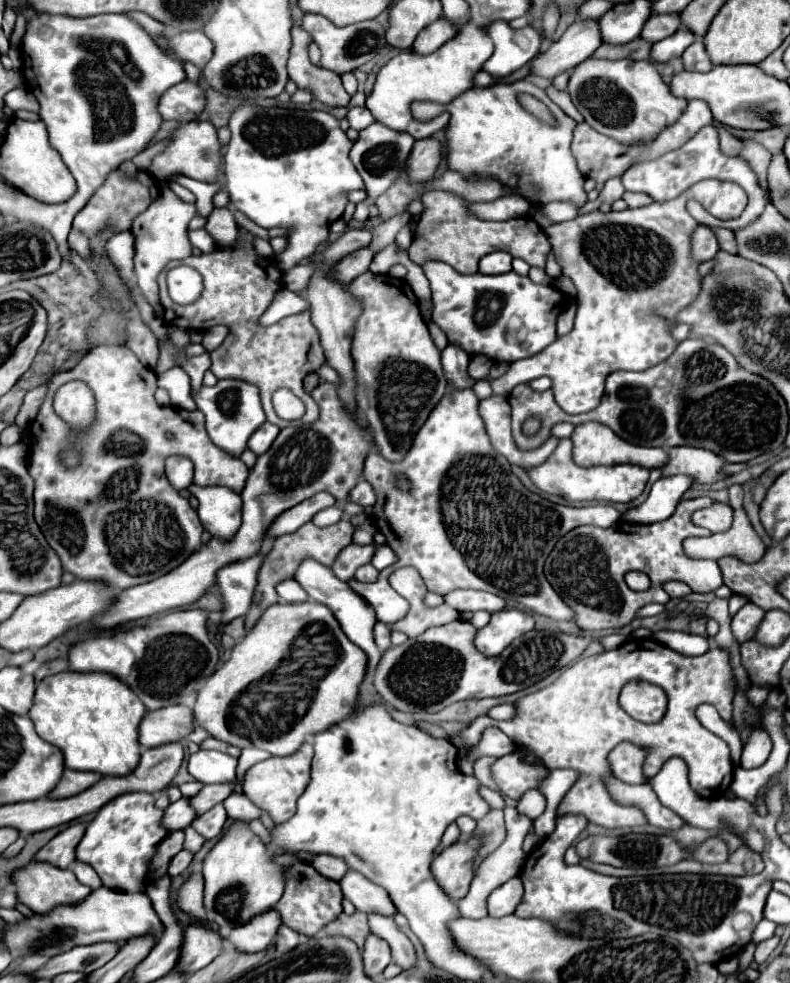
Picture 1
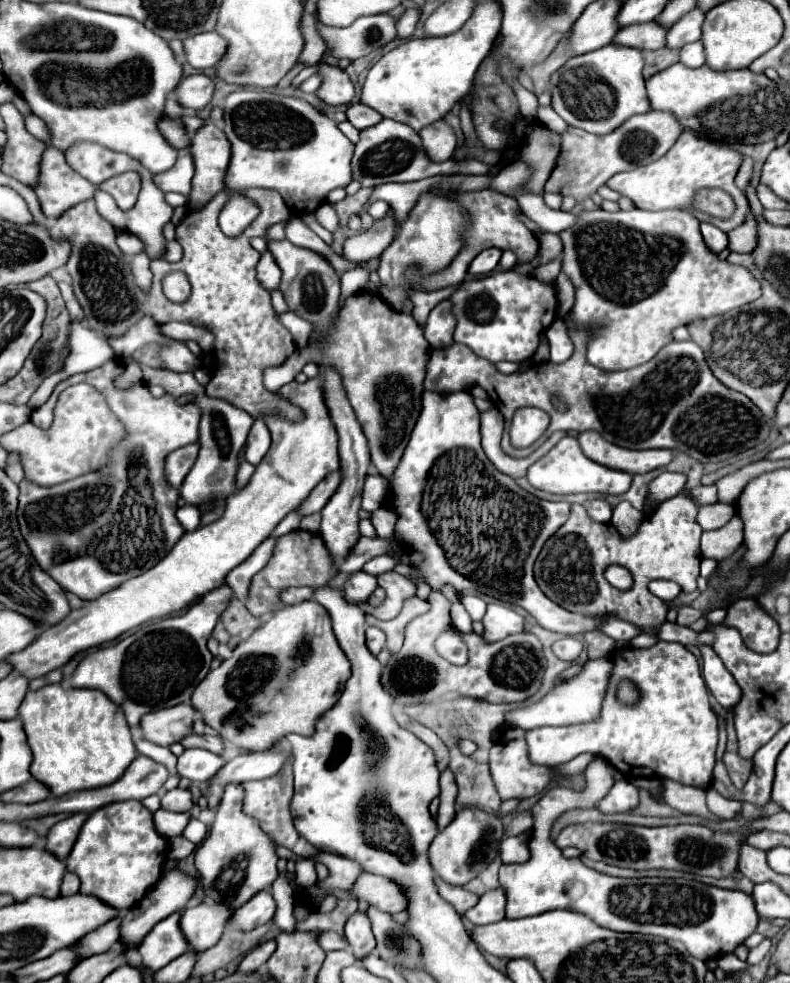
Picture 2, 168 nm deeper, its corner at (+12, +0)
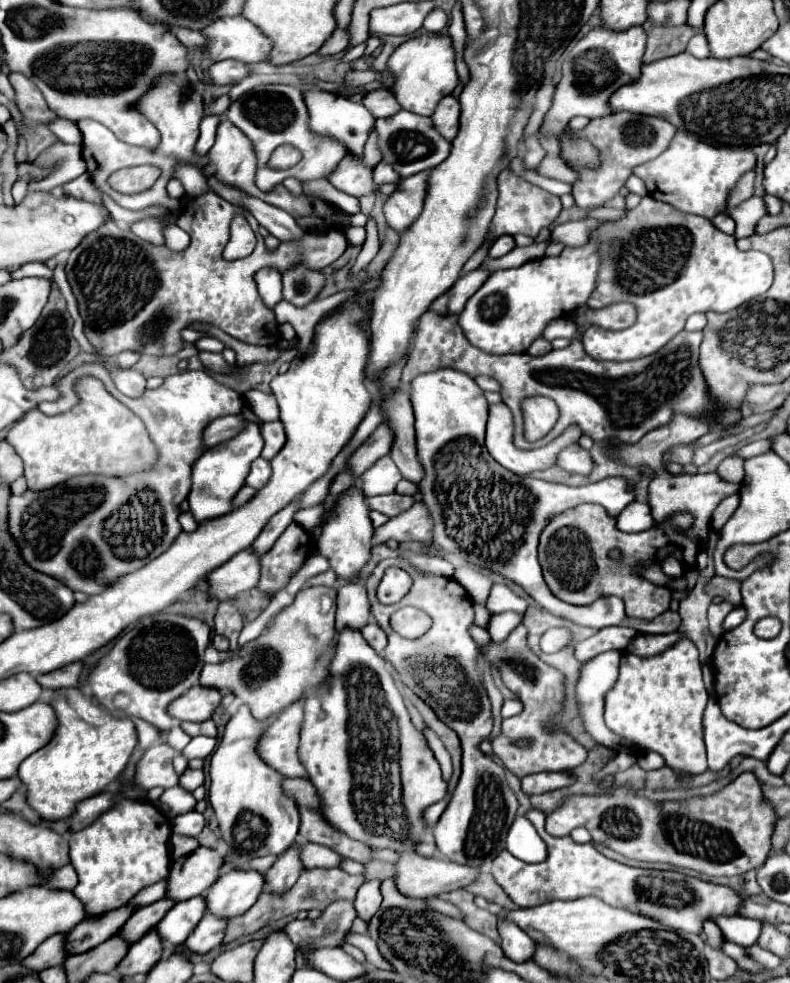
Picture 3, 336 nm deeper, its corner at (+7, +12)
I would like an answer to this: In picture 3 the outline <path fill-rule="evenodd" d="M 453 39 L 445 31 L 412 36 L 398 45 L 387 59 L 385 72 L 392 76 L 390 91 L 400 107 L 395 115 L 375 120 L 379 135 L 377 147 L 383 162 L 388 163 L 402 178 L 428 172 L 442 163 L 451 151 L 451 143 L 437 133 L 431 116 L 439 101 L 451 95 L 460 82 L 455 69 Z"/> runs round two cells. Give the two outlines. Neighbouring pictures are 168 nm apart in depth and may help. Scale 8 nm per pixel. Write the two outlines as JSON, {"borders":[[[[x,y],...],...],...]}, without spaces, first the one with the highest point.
{"borders":[[[[445,31],[439,33],[428,33],[412,36],[401,45],[398,45],[387,59],[385,72],[392,76],[390,91],[393,92],[395,100],[398,101],[403,110],[421,116],[432,116],[439,101],[447,95],[451,95],[460,82],[459,75],[455,69],[455,47],[453,39]]],[[[401,109],[395,115],[375,120],[374,129],[379,135],[377,147],[381,151],[382,161],[388,163],[402,178],[428,172],[447,159],[451,151],[451,143],[437,133],[431,116],[421,116]]]]}

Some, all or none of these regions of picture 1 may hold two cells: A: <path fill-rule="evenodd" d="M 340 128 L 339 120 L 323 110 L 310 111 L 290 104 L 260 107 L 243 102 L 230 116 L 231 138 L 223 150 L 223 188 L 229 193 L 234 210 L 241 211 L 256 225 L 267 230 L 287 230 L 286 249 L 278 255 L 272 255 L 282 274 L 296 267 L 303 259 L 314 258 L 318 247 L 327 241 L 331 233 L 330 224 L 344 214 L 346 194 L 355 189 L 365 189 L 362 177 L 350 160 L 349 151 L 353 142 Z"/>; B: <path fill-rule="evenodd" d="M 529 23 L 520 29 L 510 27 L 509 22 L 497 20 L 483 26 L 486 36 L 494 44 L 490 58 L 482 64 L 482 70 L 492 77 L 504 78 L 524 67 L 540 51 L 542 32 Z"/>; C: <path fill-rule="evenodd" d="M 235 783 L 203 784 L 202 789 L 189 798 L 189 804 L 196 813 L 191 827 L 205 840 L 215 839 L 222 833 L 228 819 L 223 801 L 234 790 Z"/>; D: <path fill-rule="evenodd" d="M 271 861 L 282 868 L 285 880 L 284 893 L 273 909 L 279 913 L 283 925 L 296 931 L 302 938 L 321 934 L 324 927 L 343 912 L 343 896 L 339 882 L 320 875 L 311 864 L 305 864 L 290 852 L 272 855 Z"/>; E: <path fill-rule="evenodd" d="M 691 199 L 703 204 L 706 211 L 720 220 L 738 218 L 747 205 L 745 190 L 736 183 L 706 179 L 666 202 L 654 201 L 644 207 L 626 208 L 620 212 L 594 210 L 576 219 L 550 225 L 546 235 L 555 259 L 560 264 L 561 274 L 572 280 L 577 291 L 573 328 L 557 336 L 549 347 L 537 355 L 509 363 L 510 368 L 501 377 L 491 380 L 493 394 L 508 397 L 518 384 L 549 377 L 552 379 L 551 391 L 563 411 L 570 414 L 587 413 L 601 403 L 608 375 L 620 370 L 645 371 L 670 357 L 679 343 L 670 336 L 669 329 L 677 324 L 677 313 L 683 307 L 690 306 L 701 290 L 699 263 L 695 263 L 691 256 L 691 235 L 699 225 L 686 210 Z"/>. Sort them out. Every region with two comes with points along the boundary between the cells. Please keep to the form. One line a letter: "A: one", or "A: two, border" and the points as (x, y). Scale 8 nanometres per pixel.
A: one
B: one
C: two, border (222, 802), (217, 802), (196, 818)
D: one
E: one

